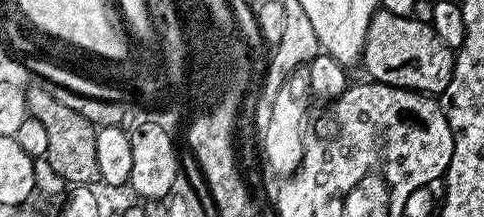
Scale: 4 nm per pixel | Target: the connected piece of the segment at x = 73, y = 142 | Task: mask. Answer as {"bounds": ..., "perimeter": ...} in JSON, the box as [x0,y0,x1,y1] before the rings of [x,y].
{"bounds":[26,88,99,185],"perimeter":[[[43,88],[26,89],[27,111],[33,118],[37,118],[37,122],[41,122],[41,126],[45,126],[49,141],[49,150],[45,158],[49,166],[57,170],[64,185],[94,185],[99,180],[95,125],[88,122],[82,114],[77,114],[77,110],[65,106],[65,102],[57,102],[54,91]]]}

